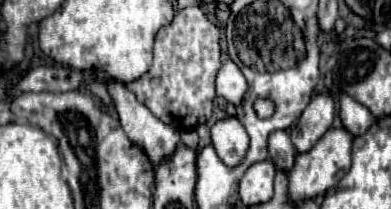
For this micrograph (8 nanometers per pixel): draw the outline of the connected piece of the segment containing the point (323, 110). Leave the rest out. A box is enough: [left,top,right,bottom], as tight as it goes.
[290,96,334,150]

